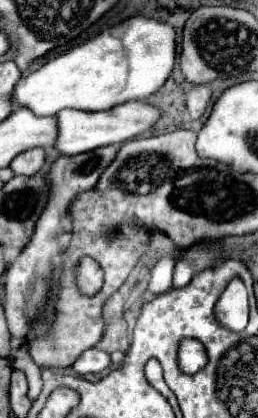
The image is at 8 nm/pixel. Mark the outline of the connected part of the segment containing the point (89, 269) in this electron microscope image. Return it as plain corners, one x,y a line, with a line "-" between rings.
82,259
76,267
76,275
78,275
76,279
78,287
86,295
94,295
102,287
102,269
96,267
92,259

